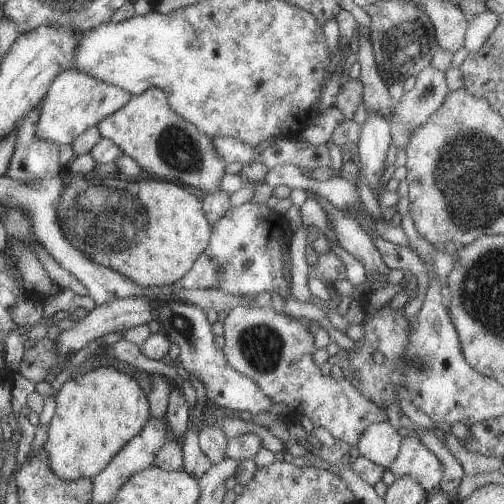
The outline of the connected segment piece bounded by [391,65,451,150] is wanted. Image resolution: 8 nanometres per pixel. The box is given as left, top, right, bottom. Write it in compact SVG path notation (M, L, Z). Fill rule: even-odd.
M429 65L424 68L417 77L417 82L410 92L406 92L401 100L395 104L395 112L391 122L391 144L395 145L398 150L404 149L408 143L408 135L404 135L408 130L419 128L426 123L428 118L440 108L451 91L448 89L445 74L440 70Z

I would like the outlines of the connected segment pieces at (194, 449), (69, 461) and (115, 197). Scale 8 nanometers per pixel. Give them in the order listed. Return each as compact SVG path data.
M189 416L190 422L188 422L188 431L185 433L184 444L181 445L183 455L182 470L198 480L213 464L208 459L208 456L200 449L199 437L192 423L193 418L194 417Z
M113 367L89 370L79 378L68 380L56 397L56 414L48 424L48 440L43 452L47 457L49 470L62 481L76 481L80 478L97 476L112 458L147 424L149 406L147 395L133 377L123 374Z
M66 175L65 186L57 205L57 222L62 230L63 236L74 246L74 249L80 250L92 263L110 268L116 273L122 274L132 283L140 287L170 287L178 283L194 265L198 256L208 247L211 232L211 225L207 222L203 212L203 202L198 200L194 194L186 191L182 185L173 181L166 181L156 178L132 179L120 175L111 176L70 176Z

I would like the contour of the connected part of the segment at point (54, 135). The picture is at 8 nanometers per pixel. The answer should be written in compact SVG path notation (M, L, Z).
M69 68L52 80L41 101L37 119L37 138L40 141L53 141L58 145L71 144L88 128L98 127L104 118L110 117L110 114L125 106L131 96L116 86L105 84Z

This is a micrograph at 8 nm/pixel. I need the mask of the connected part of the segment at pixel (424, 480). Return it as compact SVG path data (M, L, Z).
M404 437L398 457L388 468L397 479L412 478L424 491L439 489L443 466L437 457L417 437Z

